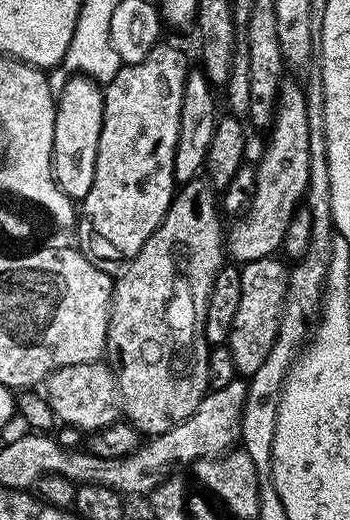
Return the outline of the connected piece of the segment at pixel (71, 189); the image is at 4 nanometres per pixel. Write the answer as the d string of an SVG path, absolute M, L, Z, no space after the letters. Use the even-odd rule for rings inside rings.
M73 76L55 98L57 115L55 116L55 140L53 141L53 177L59 188L68 198L84 200L91 192L91 180L95 180L95 160L99 152L99 132L103 128L103 104L105 95L98 83L84 77Z

